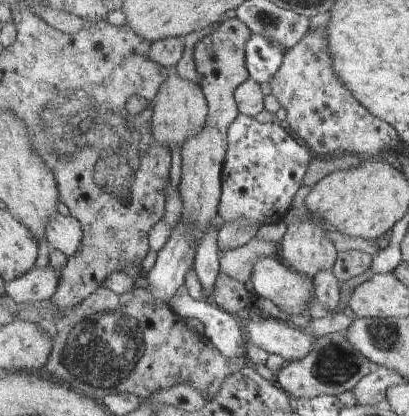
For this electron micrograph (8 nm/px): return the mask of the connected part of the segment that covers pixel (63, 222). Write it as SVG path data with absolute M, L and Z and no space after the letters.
M56 212L49 217L45 237L51 247L64 253L67 257L79 251L85 236L84 227L72 212L68 215Z

